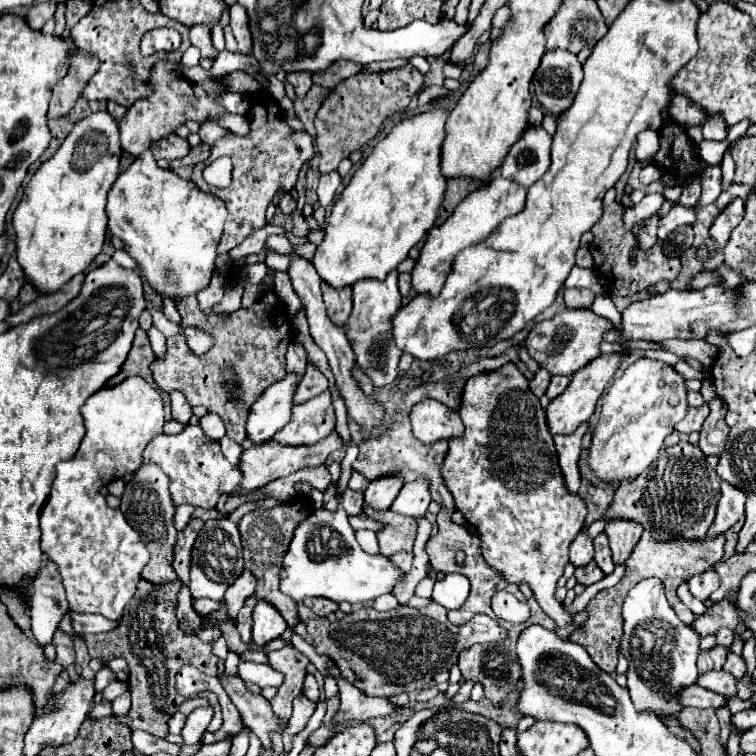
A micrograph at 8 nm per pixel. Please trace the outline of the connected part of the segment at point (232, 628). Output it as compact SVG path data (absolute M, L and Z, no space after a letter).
M218 622L218 627L227 642L228 649L239 655L246 650L262 651L264 648L264 646L256 646L254 643L244 644L240 638L236 625L231 622Z

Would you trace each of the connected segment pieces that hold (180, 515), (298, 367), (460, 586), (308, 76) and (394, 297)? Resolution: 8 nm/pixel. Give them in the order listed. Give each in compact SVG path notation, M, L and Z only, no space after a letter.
M178 506L178 508L176 508L176 514L174 514L174 526L176 526L178 530L182 530L182 528L188 524L192 512L194 512L192 506Z
M292 340L288 346L288 354L286 354L286 362L288 362L288 372L296 372L302 378L302 372L308 364L306 360L306 350L298 340Z
M446 574L442 580L436 582L432 598L434 602L442 604L446 610L460 608L470 592L470 580L462 574Z
M290 72L286 74L286 80L294 84L296 96L304 96L312 86L312 72Z
M392 270L386 280L374 280L374 278L362 278L358 280L352 290L354 290L354 308L352 316L348 320L348 330L346 336L356 352L358 366L368 372L376 388L382 388L390 382L396 380L398 374L398 360L402 352L392 344L392 334L388 332L388 320L398 312L402 304L402 296L398 292L399 272Z

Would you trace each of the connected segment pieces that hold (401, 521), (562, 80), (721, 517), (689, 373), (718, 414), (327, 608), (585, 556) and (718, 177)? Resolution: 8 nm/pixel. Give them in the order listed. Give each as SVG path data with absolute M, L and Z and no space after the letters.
M372 506L364 508L364 514L376 522L382 522L382 530L376 532L380 552L384 556L392 556L400 550L412 552L416 538L416 520L410 516L402 516L392 510L374 510Z
M548 50L534 74L534 92L538 102L554 116L572 104L572 96L582 82L582 64L576 54L564 50Z
M724 480L720 482L720 486L722 488L720 488L720 500L716 506L716 518L714 518L714 524L710 526L706 538L716 536L720 532L726 532L744 514L746 494L740 488L736 488L734 484L726 484Z
M680 358L680 362L674 366L686 380L704 380L706 378L706 374L704 372L698 372L698 370L694 370L684 358Z
M720 396L712 398L708 402L708 406L710 406L710 414L704 420L704 426L700 430L698 446L706 456L720 456L726 448L726 438L730 434L730 428L724 420L728 408L726 408L726 402Z
M308 598L308 600L304 600L304 606L308 606L318 616L328 616L338 610L338 604L328 598Z
M582 528L578 532L578 536L574 538L574 542L570 544L570 562L574 566L584 566L592 560L594 556L594 546L592 546L592 538L588 536L588 530Z
M708 166L700 175L699 180L702 192L699 201L695 206L696 209L700 209L715 202L716 198L718 198L722 192L722 174L720 166Z

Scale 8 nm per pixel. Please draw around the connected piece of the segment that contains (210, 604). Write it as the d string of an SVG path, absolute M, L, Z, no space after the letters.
M194 598L192 600L192 604L194 604L194 610L198 612L198 614L210 614L212 610L218 610L218 602L214 602L214 600L210 600L210 598Z

